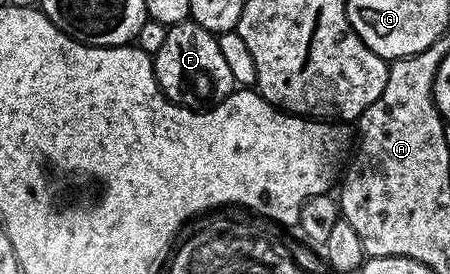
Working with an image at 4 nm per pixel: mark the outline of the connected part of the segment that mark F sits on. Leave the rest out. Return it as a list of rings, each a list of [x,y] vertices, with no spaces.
[[[186,21],[172,24],[165,32],[159,53],[152,56],[159,89],[166,99],[180,107],[208,109],[222,103],[235,90],[231,69],[217,44],[217,35],[197,23]]]

